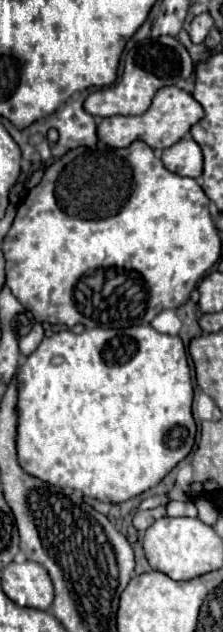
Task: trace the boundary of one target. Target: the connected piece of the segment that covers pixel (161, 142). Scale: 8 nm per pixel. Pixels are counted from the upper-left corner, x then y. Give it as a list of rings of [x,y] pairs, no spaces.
[[[165,86],[155,94],[153,104],[145,114],[103,118],[101,132],[97,126],[97,136],[99,136],[99,140],[103,140],[107,146],[113,146],[113,148],[125,148],[135,140],[143,140],[153,150],[165,150],[165,148],[173,146],[175,142],[179,142],[191,130],[191,126],[195,126],[201,118],[203,118],[201,104],[191,94],[179,90],[177,86]]]

